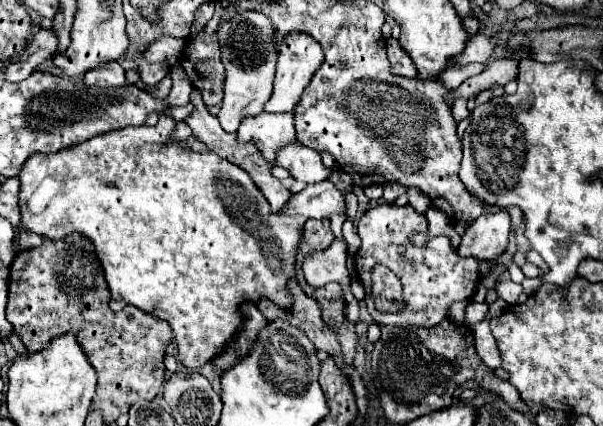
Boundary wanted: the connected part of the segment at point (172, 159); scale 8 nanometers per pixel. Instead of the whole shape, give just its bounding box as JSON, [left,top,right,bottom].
[19,120,359,368]

